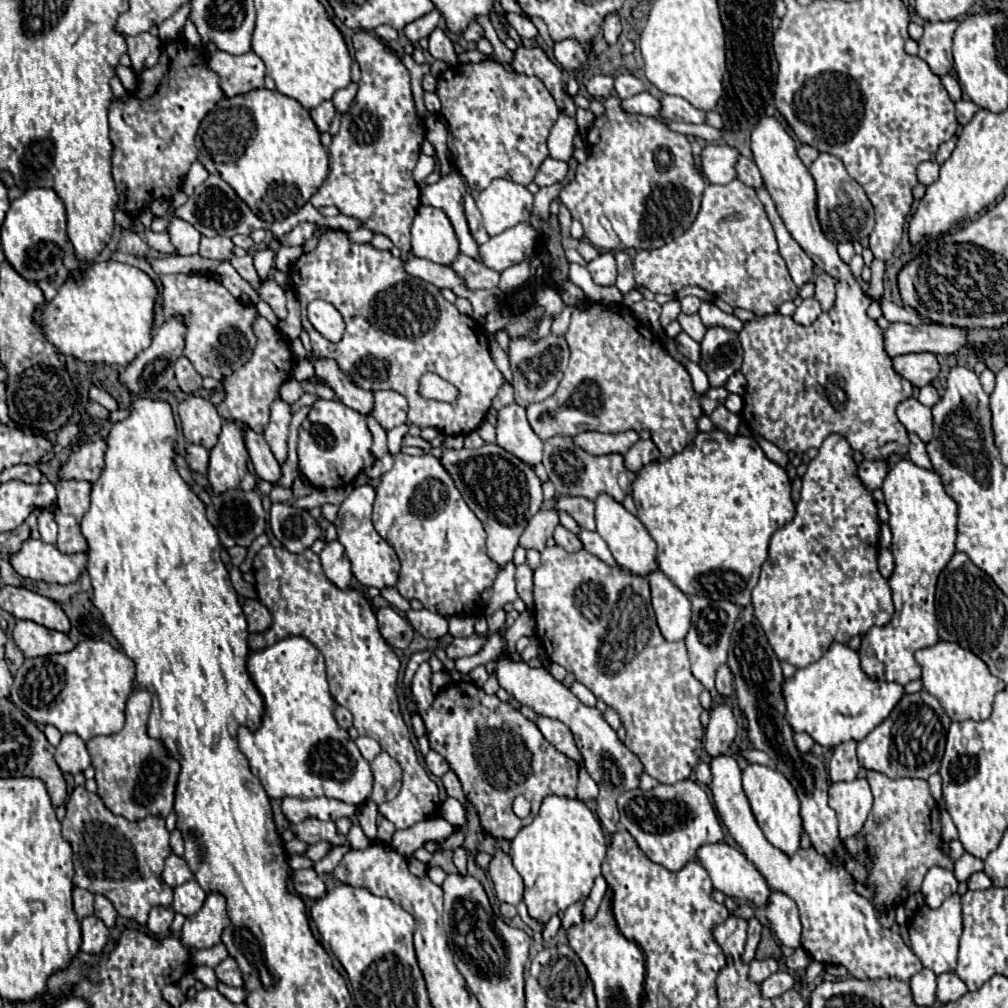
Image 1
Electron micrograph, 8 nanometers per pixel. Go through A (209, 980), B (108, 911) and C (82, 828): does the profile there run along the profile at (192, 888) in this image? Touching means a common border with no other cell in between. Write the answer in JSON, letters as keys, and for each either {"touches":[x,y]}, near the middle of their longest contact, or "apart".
{"A":"apart","B":"apart","C":{"touches":[171,897]}}

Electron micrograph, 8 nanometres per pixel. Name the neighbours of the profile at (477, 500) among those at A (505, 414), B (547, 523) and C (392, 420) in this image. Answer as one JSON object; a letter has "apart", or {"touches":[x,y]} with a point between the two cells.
{"A":{"touches":[512,453]},"B":{"touches":[527,523]},"C":"apart"}

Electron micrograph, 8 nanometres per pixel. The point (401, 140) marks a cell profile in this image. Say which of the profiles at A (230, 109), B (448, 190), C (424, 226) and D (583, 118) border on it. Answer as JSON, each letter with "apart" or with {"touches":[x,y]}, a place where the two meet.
{"A":{"touches":[329,168]},"B":{"touches":[419,195]},"C":{"touches":[410,228]},"D":"apart"}

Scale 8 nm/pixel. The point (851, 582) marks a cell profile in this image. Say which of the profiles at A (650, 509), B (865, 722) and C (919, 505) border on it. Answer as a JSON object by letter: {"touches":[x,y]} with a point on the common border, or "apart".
{"A":{"touches":[767,551]},"B":{"touches":[822,654]},"C":{"touches":[893,610]}}

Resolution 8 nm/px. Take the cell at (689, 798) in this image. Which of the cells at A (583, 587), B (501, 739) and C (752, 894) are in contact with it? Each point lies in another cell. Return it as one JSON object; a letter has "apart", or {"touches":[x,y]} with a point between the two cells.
{"A":{"touches":[674,782]},"B":"apart","C":{"touches":[706,843]}}

